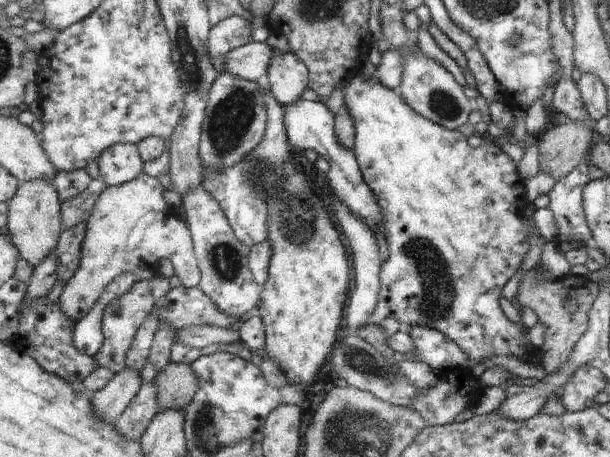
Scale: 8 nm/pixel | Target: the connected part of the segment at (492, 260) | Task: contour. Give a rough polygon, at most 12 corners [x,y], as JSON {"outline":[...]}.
{"outline":[[374,74],[346,106],[385,213],[370,324],[472,367],[524,352],[500,306],[524,186]]}

